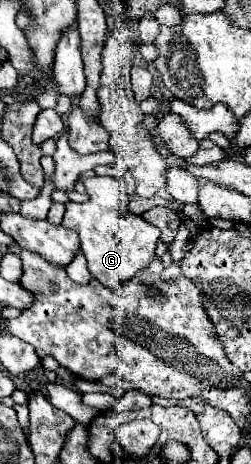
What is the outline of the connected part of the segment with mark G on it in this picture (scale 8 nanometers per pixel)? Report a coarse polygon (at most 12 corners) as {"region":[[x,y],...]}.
{"region":[[84,179],[68,201],[88,271],[118,289],[154,259],[160,231],[128,211],[124,179]]}

